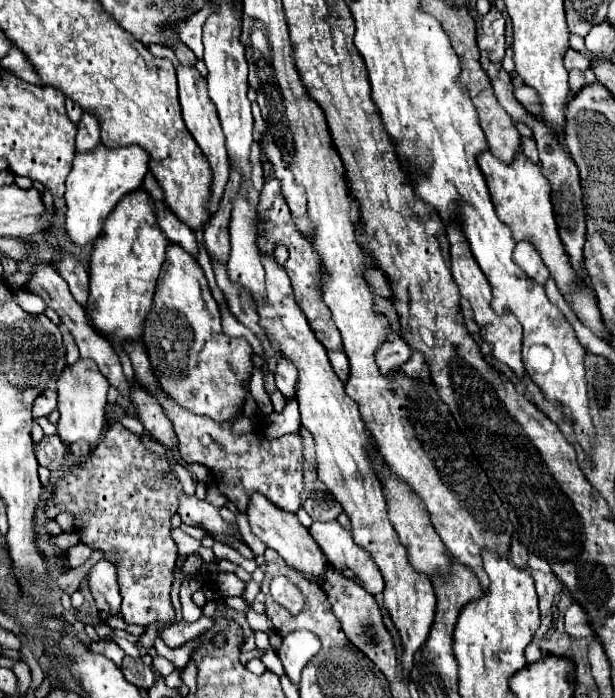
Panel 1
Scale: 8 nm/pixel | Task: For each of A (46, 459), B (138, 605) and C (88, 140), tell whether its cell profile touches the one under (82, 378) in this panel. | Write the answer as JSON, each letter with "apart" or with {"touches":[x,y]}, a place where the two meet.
{"A":{"touches":[61,439]},"B":{"touches":[102,434]},"C":"apart"}

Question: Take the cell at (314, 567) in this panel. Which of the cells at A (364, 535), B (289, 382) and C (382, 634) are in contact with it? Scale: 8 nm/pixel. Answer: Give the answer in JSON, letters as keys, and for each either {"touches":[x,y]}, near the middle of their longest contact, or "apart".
{"A":"apart","B":"apart","C":{"touches":[325,573]}}

